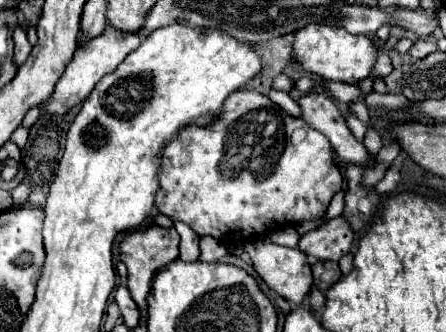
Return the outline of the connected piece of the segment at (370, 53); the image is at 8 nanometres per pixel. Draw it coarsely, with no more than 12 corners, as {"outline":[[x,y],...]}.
{"outline":[[345,28],[295,32],[297,62],[325,80],[371,76],[379,48]]}

